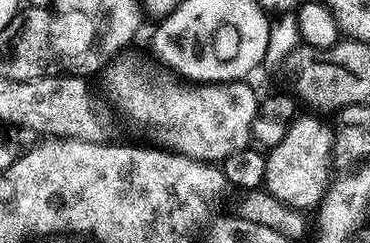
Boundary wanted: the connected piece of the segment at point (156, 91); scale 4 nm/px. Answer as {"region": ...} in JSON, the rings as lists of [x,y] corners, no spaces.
{"region":[[[120,62],[108,71],[108,97],[117,106],[121,105],[135,121],[165,130],[164,145],[168,149],[221,164],[227,156],[231,156],[231,152],[246,149],[250,145],[253,122],[258,118],[259,97],[248,86],[248,81],[189,85],[171,76],[148,78],[135,67]]]}

